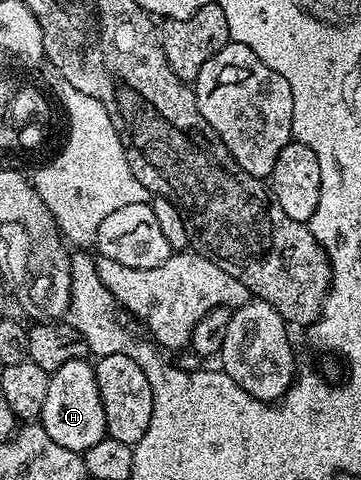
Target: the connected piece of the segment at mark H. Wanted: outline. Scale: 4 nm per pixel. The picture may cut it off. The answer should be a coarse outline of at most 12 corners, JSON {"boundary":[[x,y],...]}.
{"boundary":[[89,359],[50,373],[40,423],[79,454],[107,439]]}

